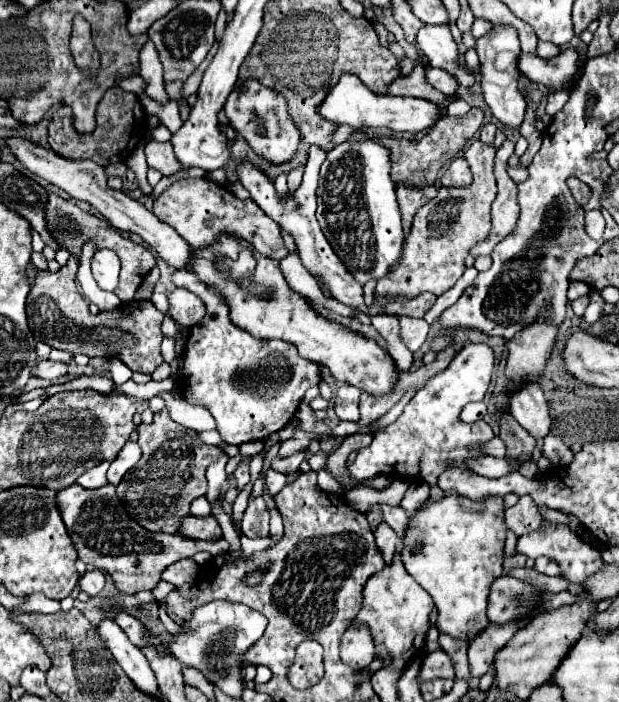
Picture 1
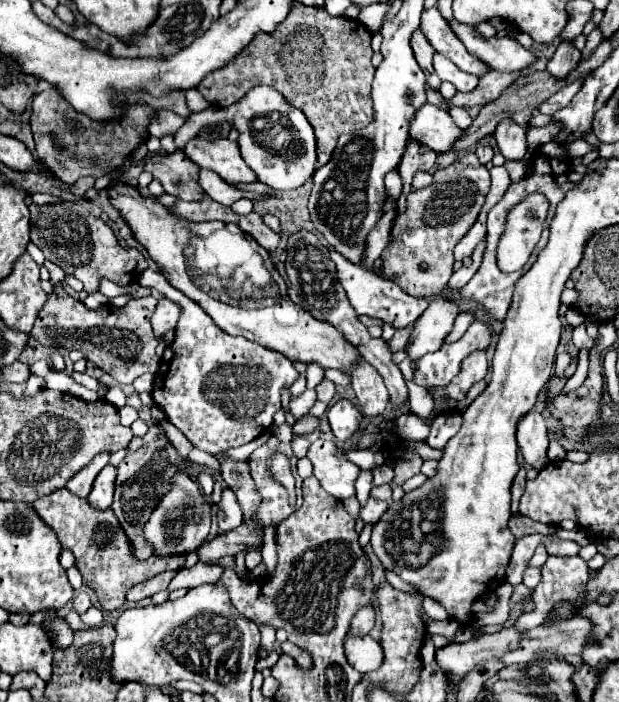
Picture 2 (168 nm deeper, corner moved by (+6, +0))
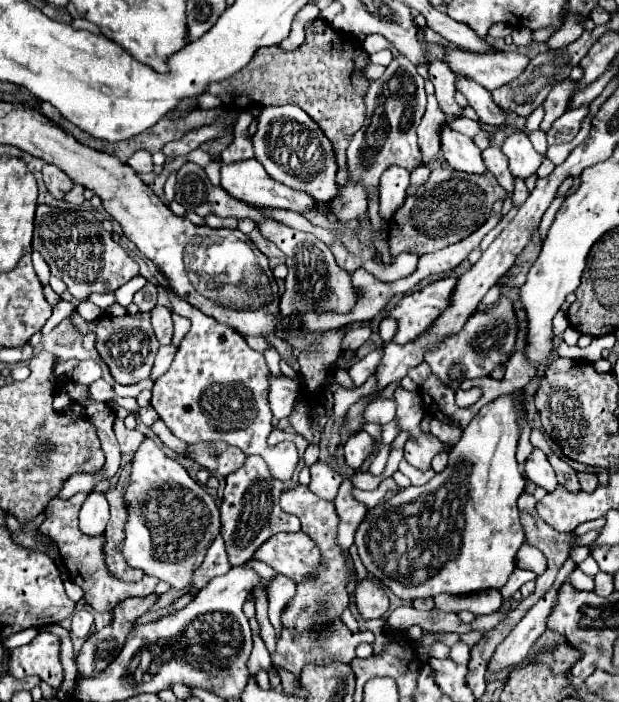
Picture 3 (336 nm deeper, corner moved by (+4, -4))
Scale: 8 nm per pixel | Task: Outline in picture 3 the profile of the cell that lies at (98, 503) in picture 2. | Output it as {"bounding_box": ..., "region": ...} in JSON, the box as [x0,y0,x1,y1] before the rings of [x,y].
{"bounding_box":[79,491,109,535],"region":[[[93,491],[79,513],[79,527],[85,531],[85,535],[101,535],[105,531],[105,525],[109,521],[109,503],[105,493]]]}

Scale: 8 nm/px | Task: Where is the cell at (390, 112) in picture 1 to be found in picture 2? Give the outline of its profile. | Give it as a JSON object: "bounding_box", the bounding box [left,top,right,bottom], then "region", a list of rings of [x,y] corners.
{"bounding_box":[411,103,461,153],"region":[[[431,103],[423,105],[411,123],[411,135],[437,153],[451,151],[461,133],[451,115]]]}

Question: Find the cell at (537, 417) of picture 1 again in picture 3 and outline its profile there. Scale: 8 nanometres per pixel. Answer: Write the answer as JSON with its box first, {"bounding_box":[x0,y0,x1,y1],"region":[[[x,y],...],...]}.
{"bounding_box":[525,449,557,491],"region":[[[533,449],[531,455],[527,457],[525,465],[525,475],[529,481],[533,481],[535,485],[547,489],[547,491],[553,491],[553,487],[557,487],[557,479],[555,479],[555,471],[553,467],[549,465],[547,461],[547,455],[541,451],[541,449]]]}

